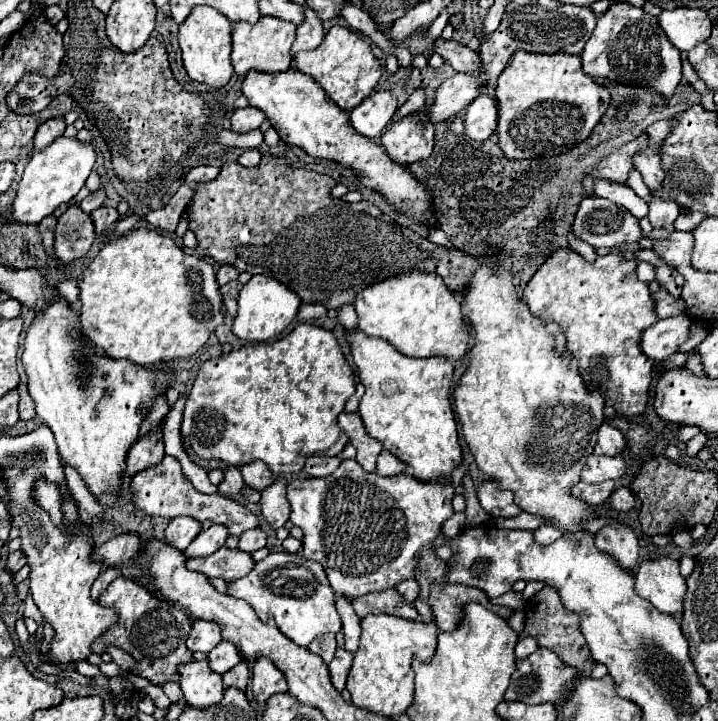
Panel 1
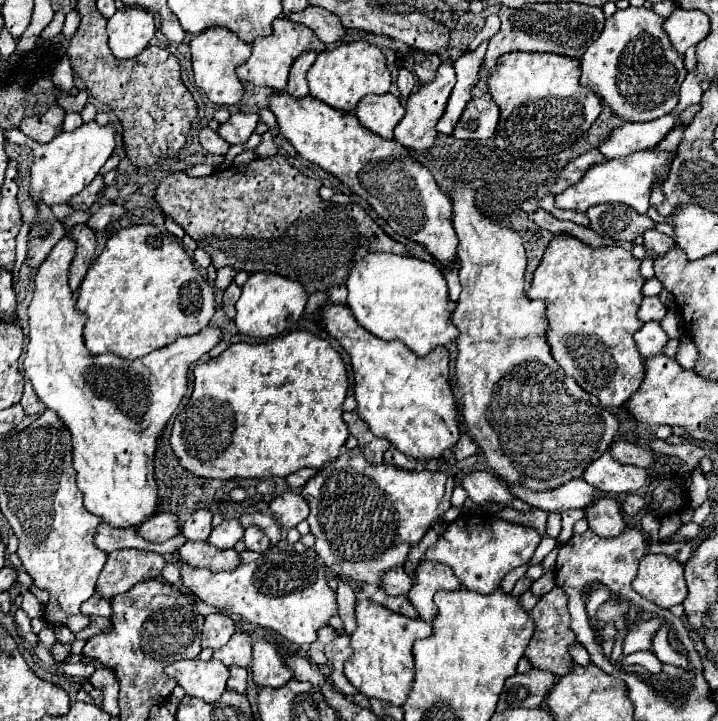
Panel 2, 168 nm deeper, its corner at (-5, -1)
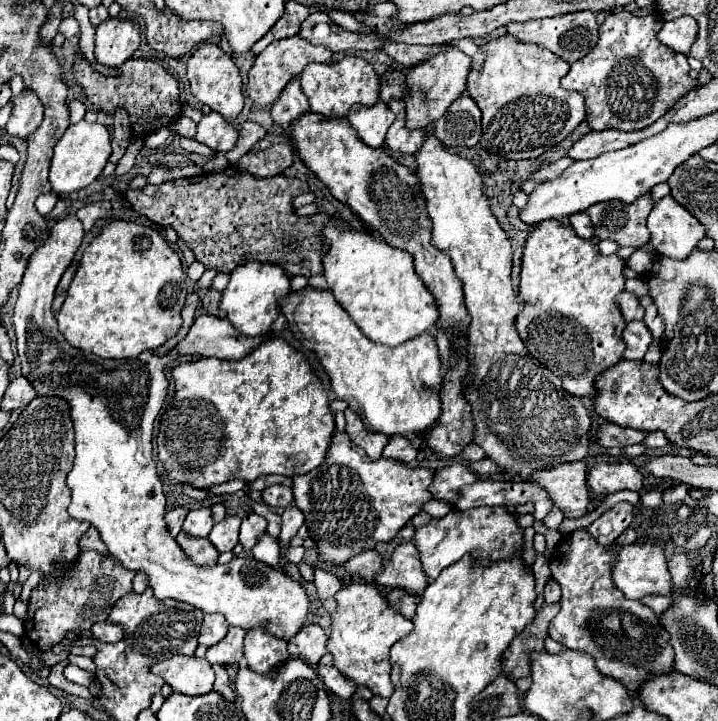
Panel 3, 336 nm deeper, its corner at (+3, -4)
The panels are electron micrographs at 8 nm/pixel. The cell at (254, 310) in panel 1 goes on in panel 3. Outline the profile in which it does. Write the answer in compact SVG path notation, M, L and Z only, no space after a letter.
M245 263L239 271L231 273L229 285L223 289L219 307L227 313L231 325L249 337L263 337L271 331L273 321L281 315L279 301L291 293L291 281L283 275L281 267L269 263Z

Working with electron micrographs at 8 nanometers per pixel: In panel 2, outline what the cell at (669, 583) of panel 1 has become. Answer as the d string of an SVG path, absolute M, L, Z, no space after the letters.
M647 554L639 560L633 588L661 608L681 604L687 596L683 564L665 554Z

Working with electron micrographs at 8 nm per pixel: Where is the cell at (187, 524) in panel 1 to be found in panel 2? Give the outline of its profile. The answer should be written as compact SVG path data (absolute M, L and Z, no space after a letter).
M201 508L201 510L195 510L189 520L183 524L181 532L185 534L187 540L207 540L213 526L211 526L211 520L213 520L213 512L209 508Z

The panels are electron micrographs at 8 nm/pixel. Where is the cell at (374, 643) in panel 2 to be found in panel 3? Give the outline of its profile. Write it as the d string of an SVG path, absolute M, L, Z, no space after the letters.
M351 583L337 595L337 611L331 615L333 631L327 643L327 651L333 655L333 665L353 683L371 689L375 695L389 699L393 691L389 649L413 631L413 621L405 619L397 611L391 611L375 585Z

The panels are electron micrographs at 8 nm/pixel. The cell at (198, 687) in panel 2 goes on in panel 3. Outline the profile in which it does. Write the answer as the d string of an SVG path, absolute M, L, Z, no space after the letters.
M175 655L163 663L157 663L151 671L161 675L173 691L183 695L205 695L213 691L215 673L207 659Z

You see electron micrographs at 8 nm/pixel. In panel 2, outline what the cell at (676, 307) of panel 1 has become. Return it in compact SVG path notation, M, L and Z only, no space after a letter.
M651 296L651 298L643 298L641 302L641 308L637 312L637 318L641 322L649 322L649 320L661 320L665 316L667 308L661 304L661 300L657 296Z

